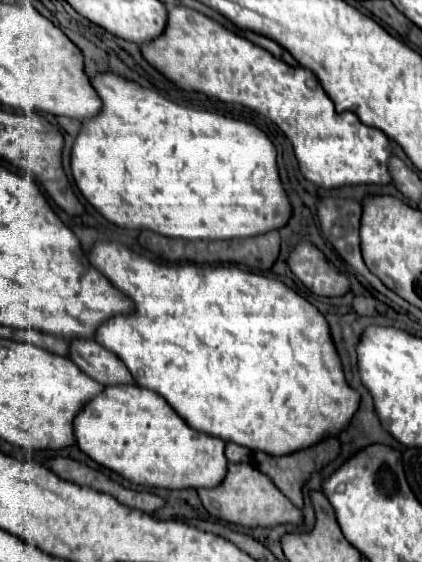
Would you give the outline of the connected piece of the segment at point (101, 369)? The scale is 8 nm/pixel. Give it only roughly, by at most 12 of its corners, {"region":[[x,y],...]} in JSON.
{"region":[[72,339],[70,359],[102,385],[134,385],[128,367],[92,339]]}

